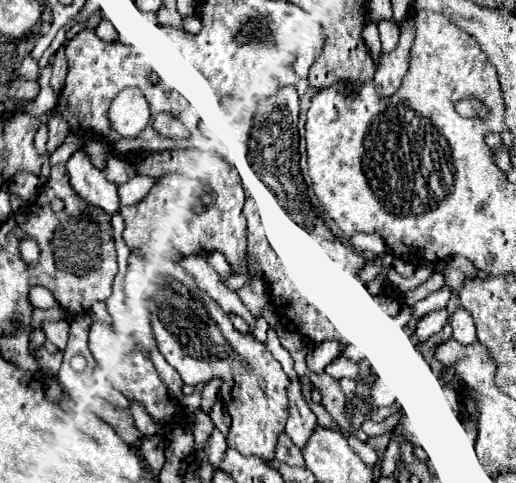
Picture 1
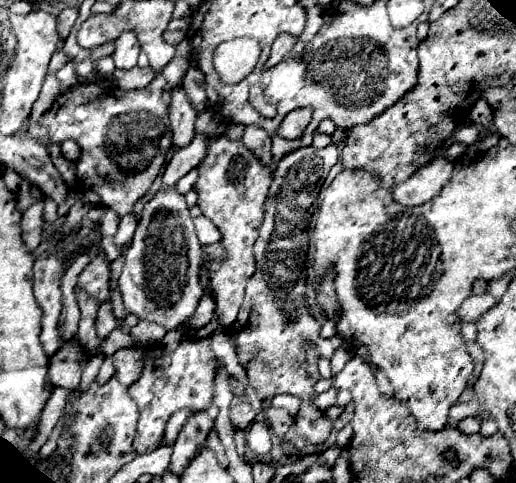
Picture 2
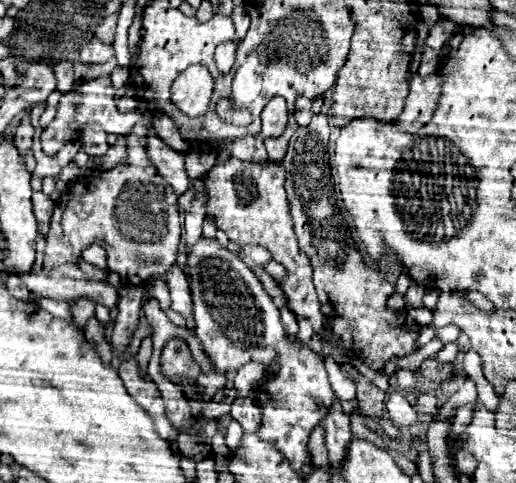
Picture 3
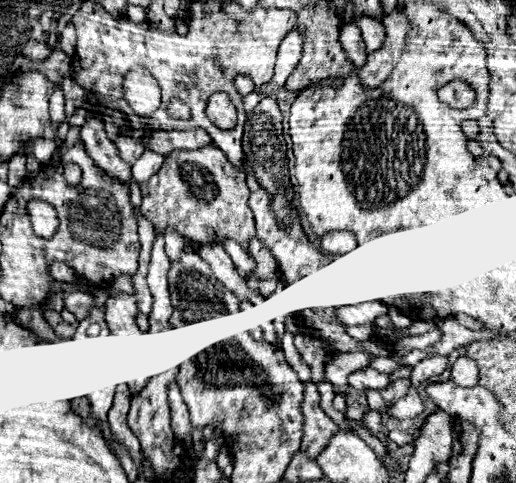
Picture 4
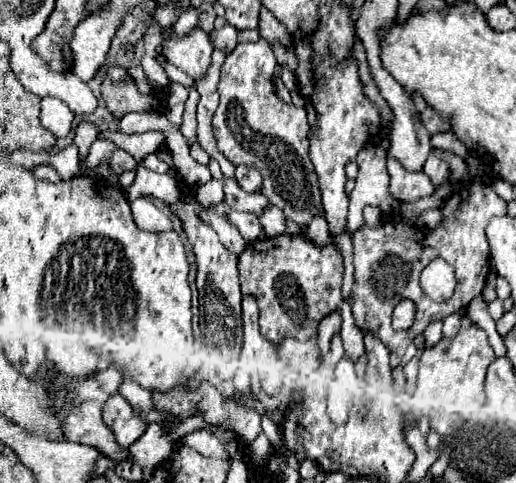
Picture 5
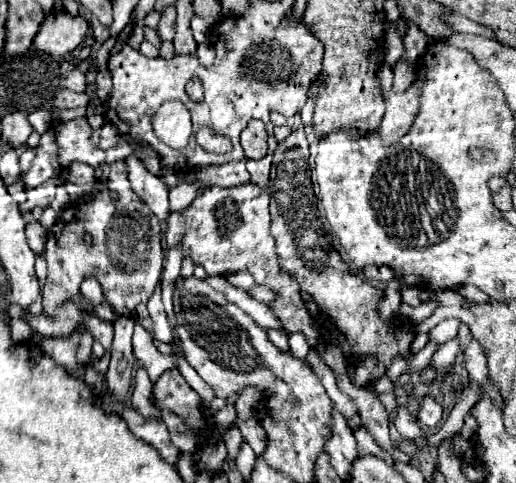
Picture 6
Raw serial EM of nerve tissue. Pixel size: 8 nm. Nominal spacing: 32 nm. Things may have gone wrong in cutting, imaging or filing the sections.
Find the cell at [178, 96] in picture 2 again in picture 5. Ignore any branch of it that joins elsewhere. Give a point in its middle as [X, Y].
[377, 373]

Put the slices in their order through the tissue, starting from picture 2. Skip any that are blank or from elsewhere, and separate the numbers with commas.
2, 3, 6, 1, 4, 5

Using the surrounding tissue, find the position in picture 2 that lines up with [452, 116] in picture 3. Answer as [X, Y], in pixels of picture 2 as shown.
[452, 210]

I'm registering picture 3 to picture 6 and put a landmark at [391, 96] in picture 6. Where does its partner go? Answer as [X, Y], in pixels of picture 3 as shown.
[419, 80]

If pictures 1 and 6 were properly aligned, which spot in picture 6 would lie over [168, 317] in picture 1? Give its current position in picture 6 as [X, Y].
[198, 330]

